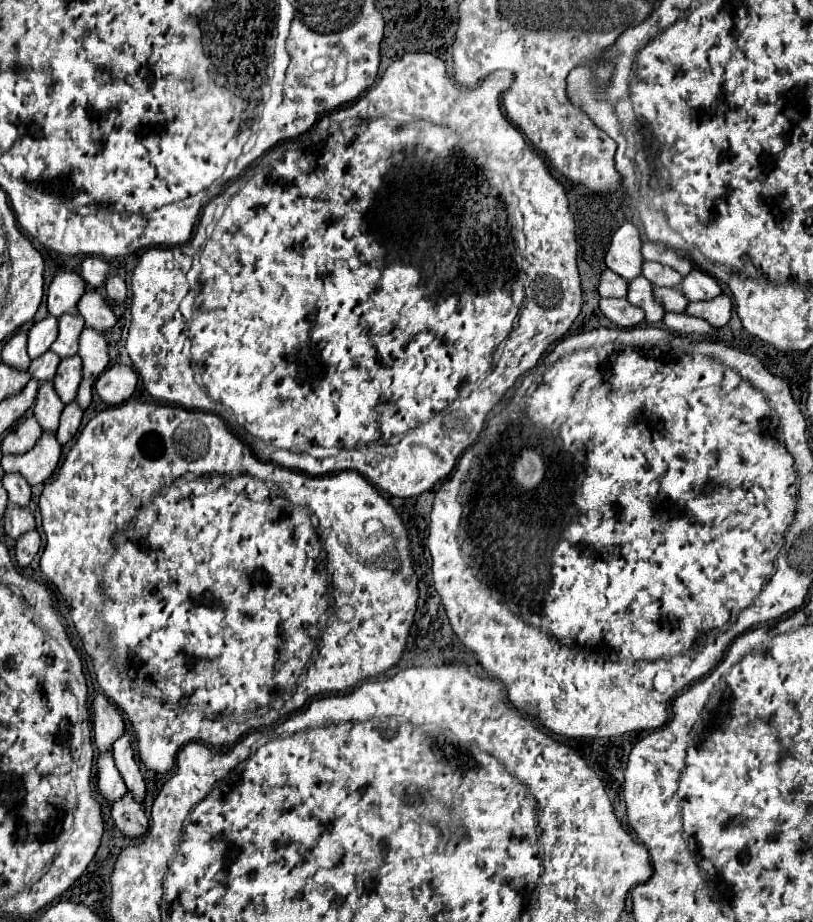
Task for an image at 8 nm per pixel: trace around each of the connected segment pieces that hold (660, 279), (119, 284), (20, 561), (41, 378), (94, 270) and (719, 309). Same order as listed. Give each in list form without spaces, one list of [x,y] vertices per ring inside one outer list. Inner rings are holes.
[[[653,261],[643,263],[643,275],[657,287],[677,287],[683,281],[683,277],[675,269]]]
[[[117,275],[107,277],[105,287],[107,287],[107,297],[109,297],[109,301],[113,305],[125,303],[125,299],[127,299],[127,285],[125,285],[125,281],[121,277],[117,277]]]
[[[29,531],[29,533],[21,535],[17,539],[17,543],[15,543],[15,559],[17,559],[17,565],[19,567],[27,567],[33,561],[33,557],[37,555],[39,547],[41,547],[41,537],[39,537],[37,531]]]
[[[47,351],[47,353],[43,353],[41,357],[37,357],[37,359],[31,361],[31,365],[29,365],[29,375],[31,375],[33,379],[37,379],[39,385],[41,385],[41,383],[47,383],[47,381],[53,381],[59,363],[61,363],[61,359],[59,359],[55,353]]]
[[[85,257],[81,263],[81,277],[95,289],[105,281],[107,273],[109,273],[109,265],[99,257]]]
[[[719,295],[711,301],[689,303],[685,313],[693,315],[693,317],[701,317],[713,327],[723,327],[731,319],[731,309],[733,309],[733,303],[731,303],[729,295]]]

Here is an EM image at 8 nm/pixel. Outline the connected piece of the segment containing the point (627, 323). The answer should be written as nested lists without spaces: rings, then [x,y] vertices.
[[[601,299],[601,311],[611,323],[625,329],[635,327],[645,319],[643,309],[631,305],[627,299]]]

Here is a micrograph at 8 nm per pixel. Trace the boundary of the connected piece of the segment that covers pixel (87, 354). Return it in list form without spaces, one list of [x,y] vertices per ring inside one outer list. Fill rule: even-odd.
[[[85,327],[79,337],[79,357],[83,359],[83,381],[77,391],[77,401],[81,409],[87,409],[93,399],[93,385],[109,363],[103,333]]]

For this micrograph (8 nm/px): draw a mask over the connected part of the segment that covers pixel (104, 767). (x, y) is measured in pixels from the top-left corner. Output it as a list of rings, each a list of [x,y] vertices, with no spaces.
[[[105,753],[105,755],[99,755],[99,761],[97,761],[97,793],[99,797],[113,805],[115,801],[119,801],[119,797],[123,797],[123,793],[127,793],[127,787],[113,763],[113,755]]]

